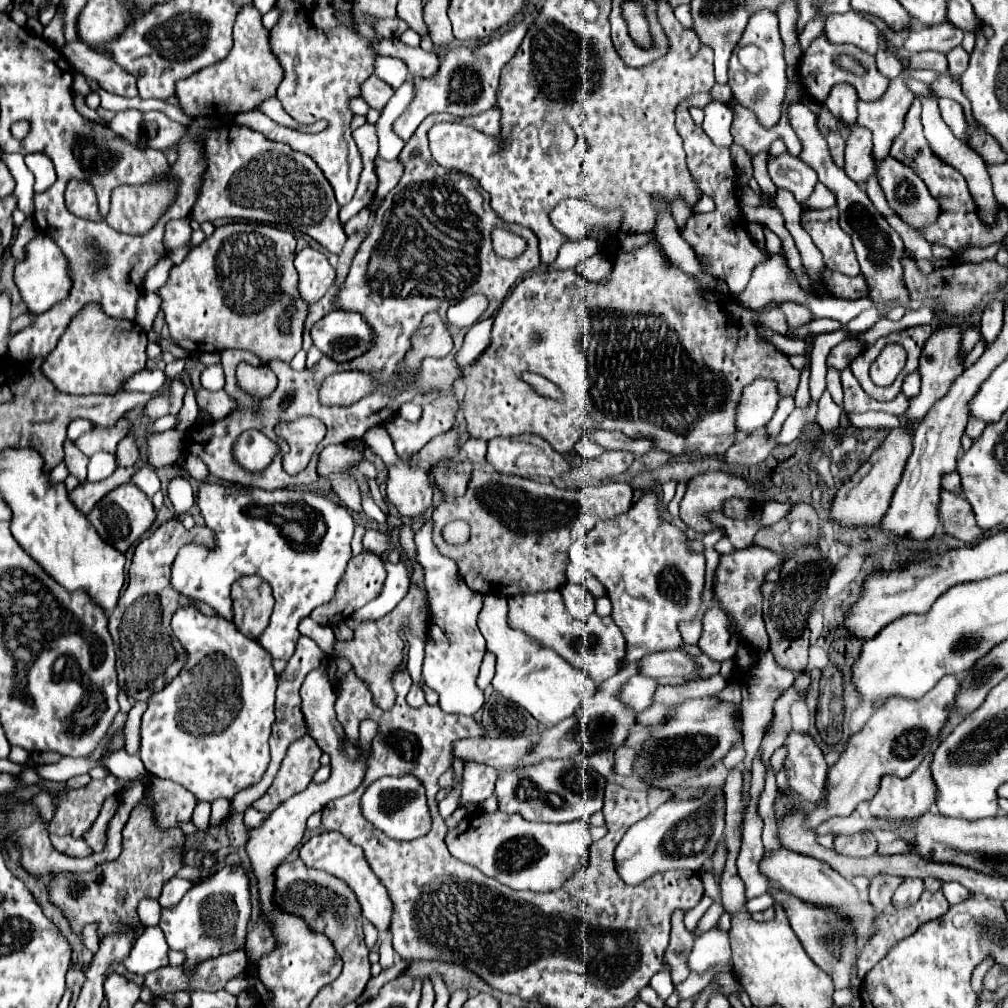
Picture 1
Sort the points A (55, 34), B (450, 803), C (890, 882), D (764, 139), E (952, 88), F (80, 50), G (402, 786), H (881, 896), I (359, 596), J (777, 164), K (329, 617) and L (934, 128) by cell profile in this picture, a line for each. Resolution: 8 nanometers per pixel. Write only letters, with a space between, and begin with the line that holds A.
A
B
C H
D
E
F
G
I K
J
L

